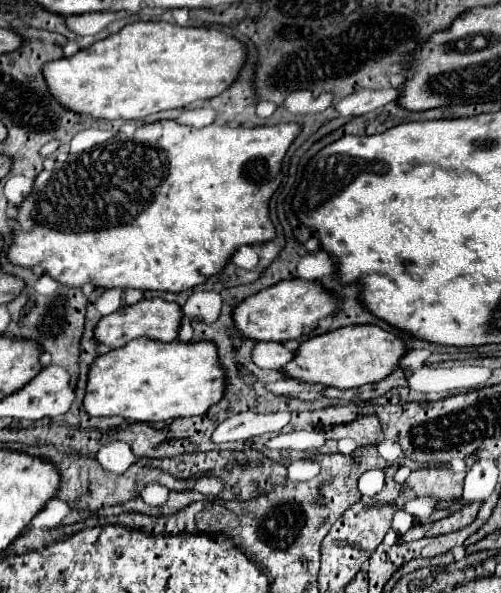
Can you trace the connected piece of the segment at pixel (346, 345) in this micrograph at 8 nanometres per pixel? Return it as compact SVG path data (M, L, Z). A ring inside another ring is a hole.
M345 326L321 336L313 336L297 348L291 362L287 362L281 372L287 378L305 382L305 384L323 384L333 388L359 388L363 384L379 382L389 376L399 358L405 354L405 344L393 332L387 332L379 326Z

